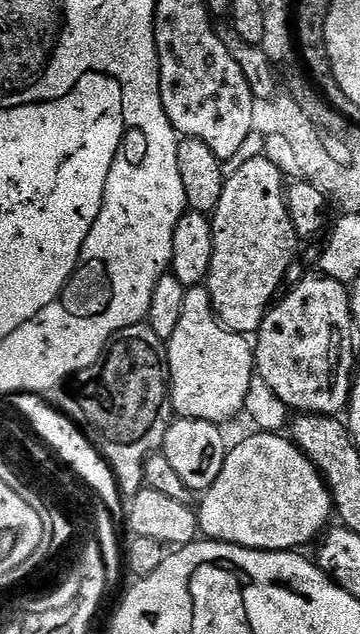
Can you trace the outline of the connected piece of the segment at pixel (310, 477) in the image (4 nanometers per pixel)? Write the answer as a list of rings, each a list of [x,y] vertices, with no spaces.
[[[253,433],[247,434],[245,437],[237,440],[238,444],[231,446],[226,453],[224,461],[224,469],[220,469],[220,477],[216,477],[216,481],[201,496],[202,507],[197,508],[198,526],[201,534],[207,540],[215,543],[234,543],[237,547],[251,547],[257,551],[293,551],[302,549],[305,543],[310,543],[319,538],[331,526],[332,516],[334,515],[334,502],[330,496],[330,490],[326,488],[326,483],[322,480],[322,474],[316,469],[316,465],[312,465],[312,461],[308,461],[308,457],[304,452],[295,445],[293,438],[287,437],[282,433]]]

